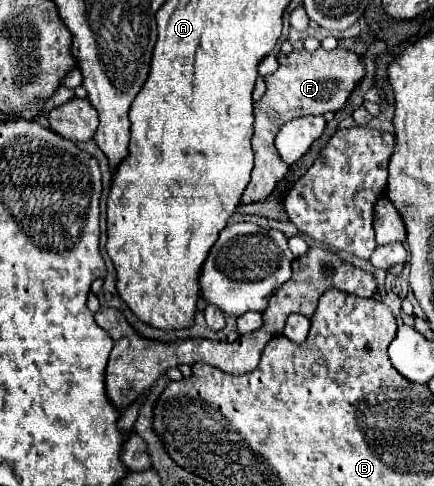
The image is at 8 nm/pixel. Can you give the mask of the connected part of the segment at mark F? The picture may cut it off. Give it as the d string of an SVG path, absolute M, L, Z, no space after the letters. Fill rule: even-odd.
M323 48L315 52L293 50L287 56L277 54L277 60L279 60L277 72L265 78L267 82L265 96L259 102L255 102L255 128L253 128L253 142L251 142L255 152L255 168L251 174L251 182L247 184L241 196L241 202L245 204L265 200L289 170L289 164L283 162L283 158L279 156L273 144L279 128L297 116L305 116L305 114L321 116L325 112L337 112L339 108L343 108L351 90L365 74L361 58L355 52L341 50L341 48L335 48L331 52L325 52Z

